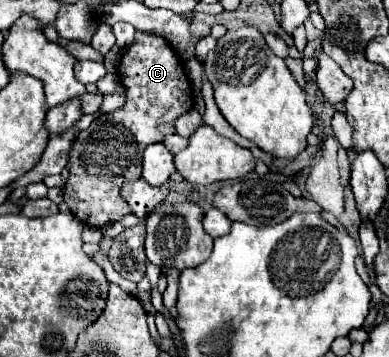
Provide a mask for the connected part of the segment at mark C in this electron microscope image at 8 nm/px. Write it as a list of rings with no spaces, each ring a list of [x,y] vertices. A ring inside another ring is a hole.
[[[136,32],[134,44],[130,44],[122,56],[118,74],[122,78],[122,84],[126,88],[126,104],[114,112],[108,112],[100,118],[96,118],[86,130],[82,130],[76,140],[72,142],[72,148],[68,152],[68,184],[64,186],[64,202],[70,206],[72,214],[78,216],[84,224],[102,228],[106,224],[118,222],[124,216],[132,214],[130,206],[120,196],[122,184],[136,180],[142,176],[142,152],[148,144],[162,142],[166,136],[174,134],[174,122],[178,116],[188,112],[194,104],[192,100],[192,84],[186,76],[184,64],[176,50],[162,38],[150,32]]]

